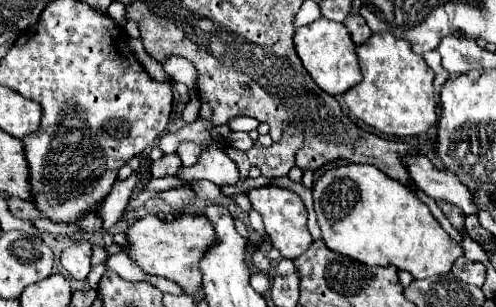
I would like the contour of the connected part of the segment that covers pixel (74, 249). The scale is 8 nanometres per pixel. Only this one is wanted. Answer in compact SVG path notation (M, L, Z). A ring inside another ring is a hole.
M76 242L62 252L62 266L68 270L72 278L84 280L90 272L90 254L92 254L90 242Z

